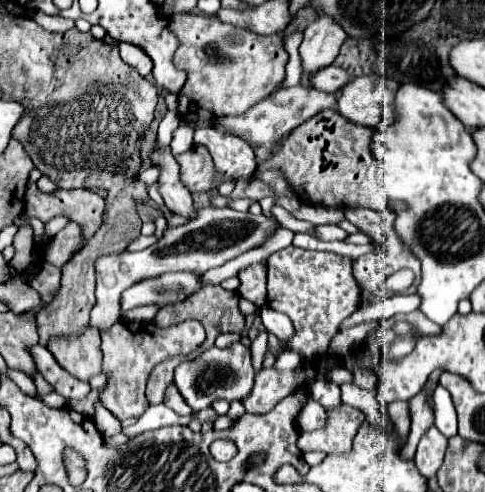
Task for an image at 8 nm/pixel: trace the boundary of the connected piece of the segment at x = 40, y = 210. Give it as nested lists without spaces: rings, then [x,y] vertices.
[[[33,181],[27,183],[25,191],[25,213],[41,221],[49,221],[57,215],[67,217],[77,223],[83,233],[83,245],[99,229],[99,221],[105,209],[105,199],[89,189],[55,189],[53,193],[43,193]]]

